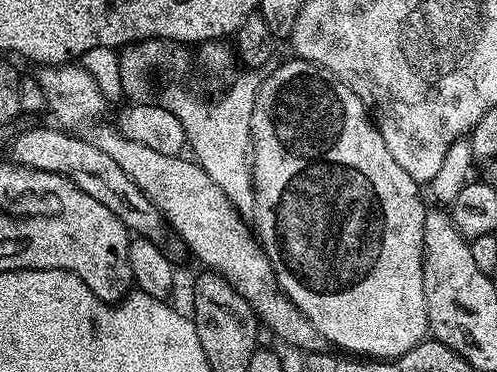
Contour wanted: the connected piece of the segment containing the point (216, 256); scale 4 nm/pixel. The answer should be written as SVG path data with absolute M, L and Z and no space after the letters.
M68 63L66 65L49 65L38 70L39 86L45 91L47 108L50 116L55 116L60 126L67 131L83 131L79 129L91 129L89 139L105 155L111 155L114 162L120 165L121 171L145 191L145 195L153 204L158 207L159 212L163 215L163 220L168 226L175 228L176 233L185 244L191 248L191 253L197 260L203 264L210 272L220 273L234 289L242 295L249 304L254 307L256 314L264 326L267 325L276 333L279 341L285 341L287 344L304 351L319 351L324 348L325 342L323 336L315 330L313 323L305 319L305 315L292 301L283 294L275 282L275 272L271 266L271 260L267 257L267 252L263 250L262 244L257 240L252 226L248 224L245 217L235 209L230 199L221 191L217 185L204 171L202 166L194 159L188 159L180 155L161 155L161 151L153 151L153 147L145 147L145 143L133 143L133 139L123 136L114 124L95 125L95 120L102 115L107 109L107 101L103 98L103 93L99 90L99 85L95 82L95 77L87 69L82 69L82 64Z

